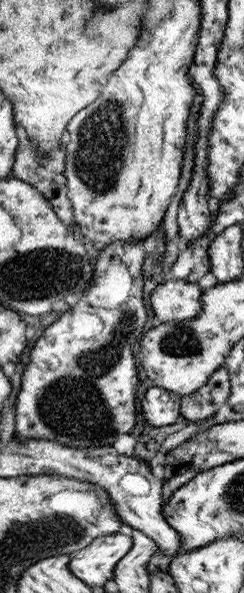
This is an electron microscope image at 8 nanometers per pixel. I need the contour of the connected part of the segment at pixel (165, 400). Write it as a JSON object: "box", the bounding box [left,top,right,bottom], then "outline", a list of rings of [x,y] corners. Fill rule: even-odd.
{"box":[140,386,181,427],"outline":[[[153,386],[141,398],[140,407],[149,424],[162,427],[176,423],[181,418],[180,403],[181,396]]]}

